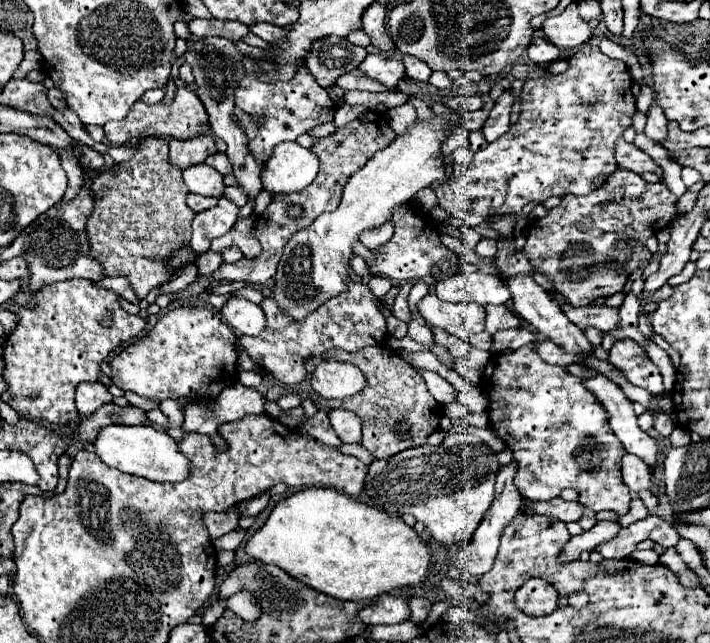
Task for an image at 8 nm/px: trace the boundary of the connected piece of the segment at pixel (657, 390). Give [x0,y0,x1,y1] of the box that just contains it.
[609,339,663,395]

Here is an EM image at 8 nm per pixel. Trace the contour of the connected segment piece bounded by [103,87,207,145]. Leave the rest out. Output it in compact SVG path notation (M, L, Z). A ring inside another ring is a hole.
M177 87L175 89L175 99L173 103L165 105L165 103L157 103L157 107L149 107L147 103L143 101L137 101L127 117L123 121L113 121L113 123L107 123L103 129L105 129L105 137L111 141L111 145L123 145L127 143L129 139L135 139L135 137L175 137L175 139L189 139L189 137L195 137L201 133L201 123L207 123L207 115L205 115L205 109L201 107L201 99L197 99L197 95L187 89L187 87Z

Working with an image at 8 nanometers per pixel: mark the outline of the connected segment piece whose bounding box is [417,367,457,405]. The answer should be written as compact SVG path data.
M417 367L417 371L419 371L419 375L425 379L427 389L429 389L429 393L435 397L437 403L441 403L441 405L449 405L449 403L453 403L453 401L457 399L455 389L453 389L445 379L441 379L437 373L433 373L433 371L425 371L425 369L419 369L419 367Z

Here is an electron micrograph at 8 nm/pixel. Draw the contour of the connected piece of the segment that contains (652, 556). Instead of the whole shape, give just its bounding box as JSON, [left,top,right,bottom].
[631,550,659,565]

